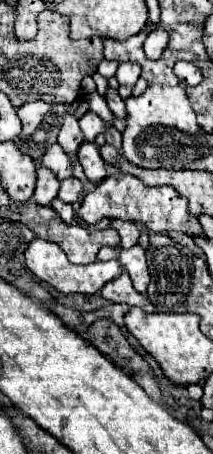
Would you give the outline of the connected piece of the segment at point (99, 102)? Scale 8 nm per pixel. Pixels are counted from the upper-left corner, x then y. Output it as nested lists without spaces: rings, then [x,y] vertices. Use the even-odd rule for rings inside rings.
[[[94,92],[94,94],[88,96],[88,104],[90,104],[90,110],[96,112],[96,114],[98,114],[98,116],[108,124],[108,126],[114,124],[114,114],[110,112],[106,100],[104,100],[102,96],[98,96],[98,92]]]

